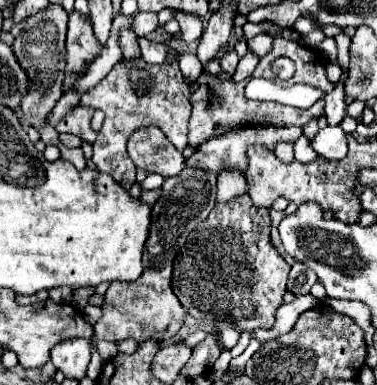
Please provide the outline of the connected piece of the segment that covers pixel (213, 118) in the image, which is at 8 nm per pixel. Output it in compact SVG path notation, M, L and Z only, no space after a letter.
M204 72L196 80L196 84L198 84L198 88L190 96L190 102L192 102L192 118L190 118L190 134L188 134L190 146L200 146L210 136L218 136L218 132L226 132L226 128L238 128L238 124L246 124L250 120L278 120L280 124L306 126L310 120L320 118L320 114L324 110L324 98L320 98L314 106L310 106L306 110L292 108L292 106L282 106L278 102L248 100L244 96L244 88L246 88L248 80L242 80L242 82L218 80L216 76Z

